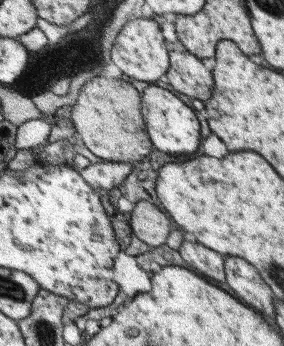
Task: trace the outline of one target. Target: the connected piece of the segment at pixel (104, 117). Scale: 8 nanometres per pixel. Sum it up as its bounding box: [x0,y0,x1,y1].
[72,76,152,163]

